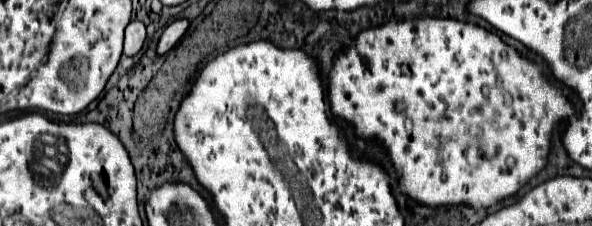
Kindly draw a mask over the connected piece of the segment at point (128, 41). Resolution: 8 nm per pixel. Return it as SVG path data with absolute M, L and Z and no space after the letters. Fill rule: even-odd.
M130 21L124 33L124 55L136 55L146 39L146 27L140 21Z

